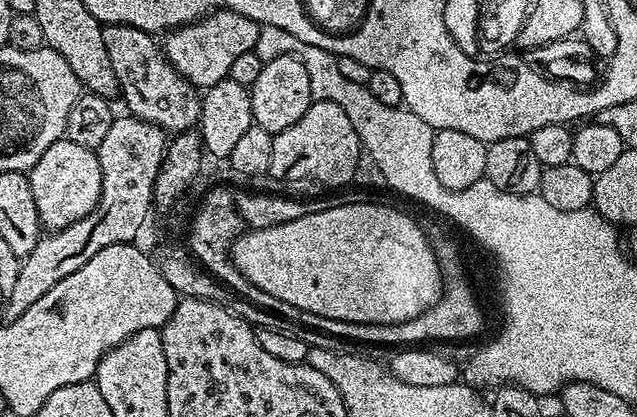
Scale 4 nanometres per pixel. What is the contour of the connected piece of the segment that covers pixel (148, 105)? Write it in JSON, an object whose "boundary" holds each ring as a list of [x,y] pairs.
{"boundary":[[[105,23],[102,26],[102,41],[108,50],[110,65],[114,65],[114,75],[118,77],[120,86],[119,94],[124,95],[124,103],[129,112],[137,115],[140,119],[150,121],[154,125],[161,127],[165,133],[179,133],[195,128],[200,121],[200,100],[201,92],[192,86],[190,81],[186,81],[184,75],[180,75],[168,64],[164,57],[161,46],[156,43],[151,34],[134,25],[125,23]]]}

